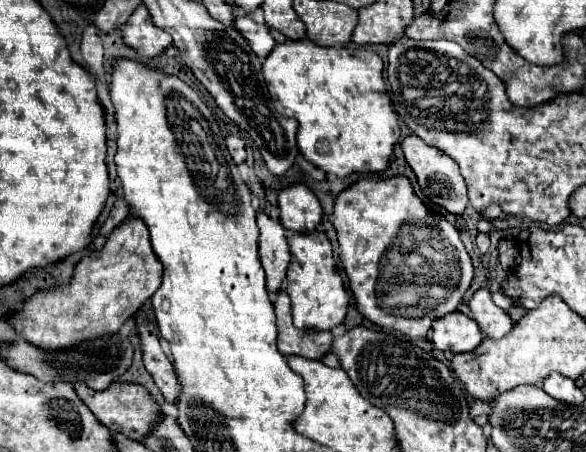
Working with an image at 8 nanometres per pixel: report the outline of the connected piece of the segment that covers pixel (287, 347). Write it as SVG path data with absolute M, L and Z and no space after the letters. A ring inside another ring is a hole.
M280 291L274 301L274 311L278 319L278 349L284 357L300 355L306 359L322 359L332 351L332 333L330 331L302 331L292 323L290 297Z

